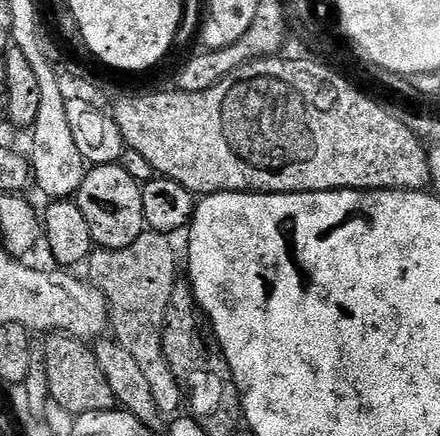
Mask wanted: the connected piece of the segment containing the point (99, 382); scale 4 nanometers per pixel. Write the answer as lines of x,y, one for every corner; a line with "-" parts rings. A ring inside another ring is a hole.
62,331
47,334
44,341
44,364
48,367
48,381
50,381
50,398
53,404
62,407
71,416
77,417
90,411
100,411
115,408
116,402
110,383
101,371
93,357
94,351
85,342
76,340
72,335

